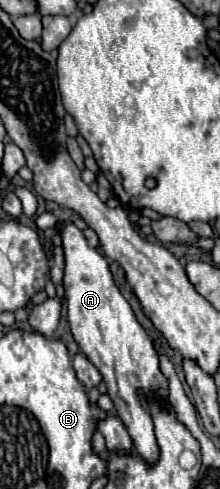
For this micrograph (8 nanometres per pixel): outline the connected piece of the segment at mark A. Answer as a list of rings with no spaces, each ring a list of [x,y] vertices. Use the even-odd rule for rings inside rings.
[[[65,225],[61,231],[65,251],[65,297],[69,307],[69,325],[79,349],[99,369],[107,385],[107,393],[115,405],[115,415],[123,421],[133,449],[147,463],[159,459],[159,445],[153,431],[153,419],[145,411],[139,399],[139,391],[155,395],[159,401],[167,401],[169,389],[167,379],[159,369],[159,353],[145,329],[135,319],[129,303],[115,287],[109,265],[97,249],[89,249],[87,239],[75,225]]]

